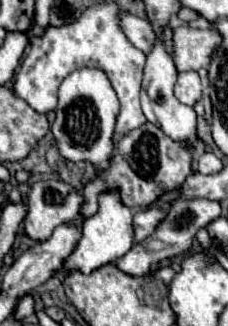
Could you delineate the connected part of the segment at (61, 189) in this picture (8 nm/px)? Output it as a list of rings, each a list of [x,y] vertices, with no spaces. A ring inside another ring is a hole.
[[[48,179],[32,183],[26,203],[28,215],[24,219],[24,233],[36,241],[46,241],[52,231],[66,221],[82,223],[82,193],[64,181]]]

